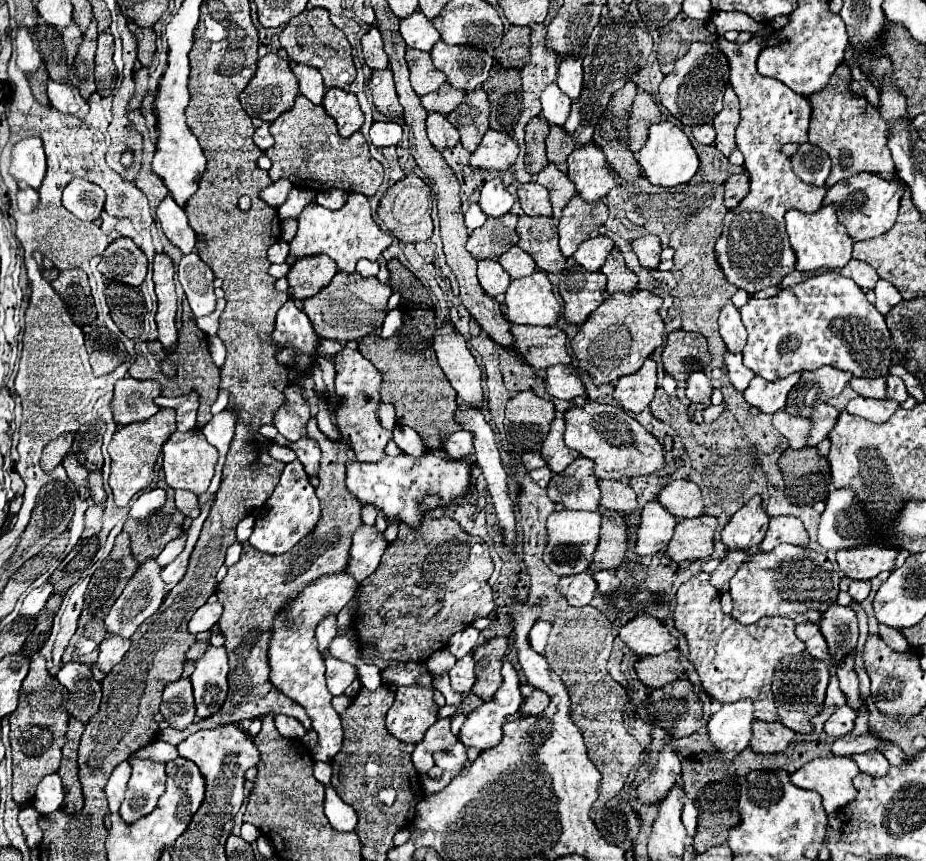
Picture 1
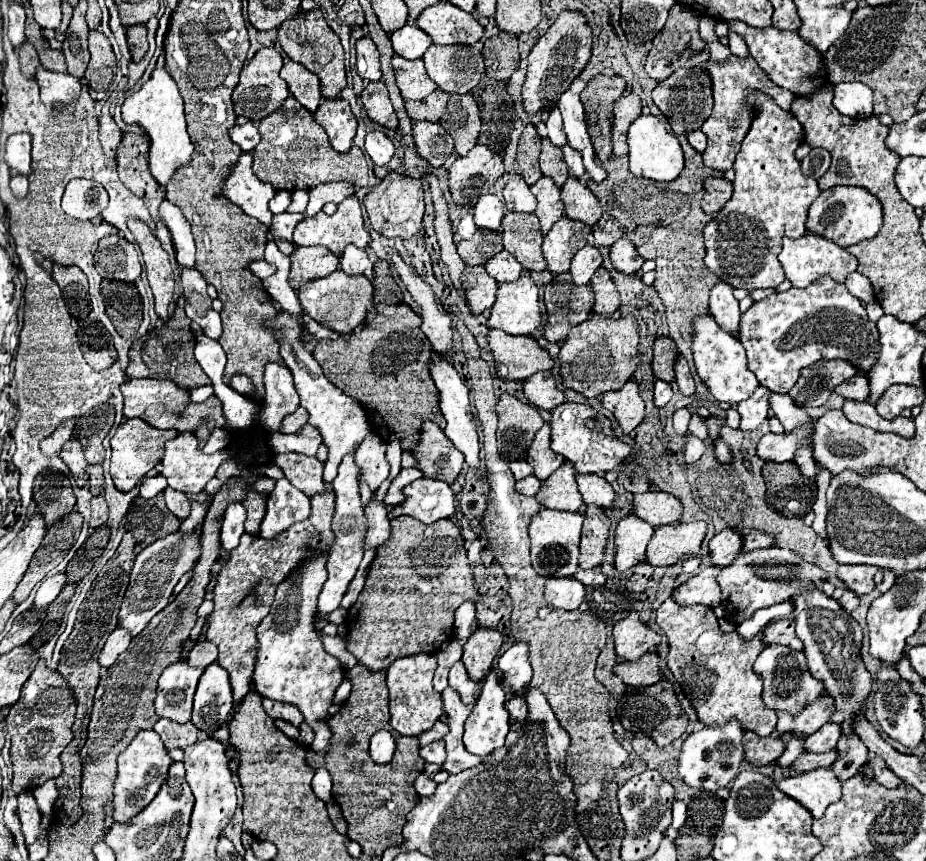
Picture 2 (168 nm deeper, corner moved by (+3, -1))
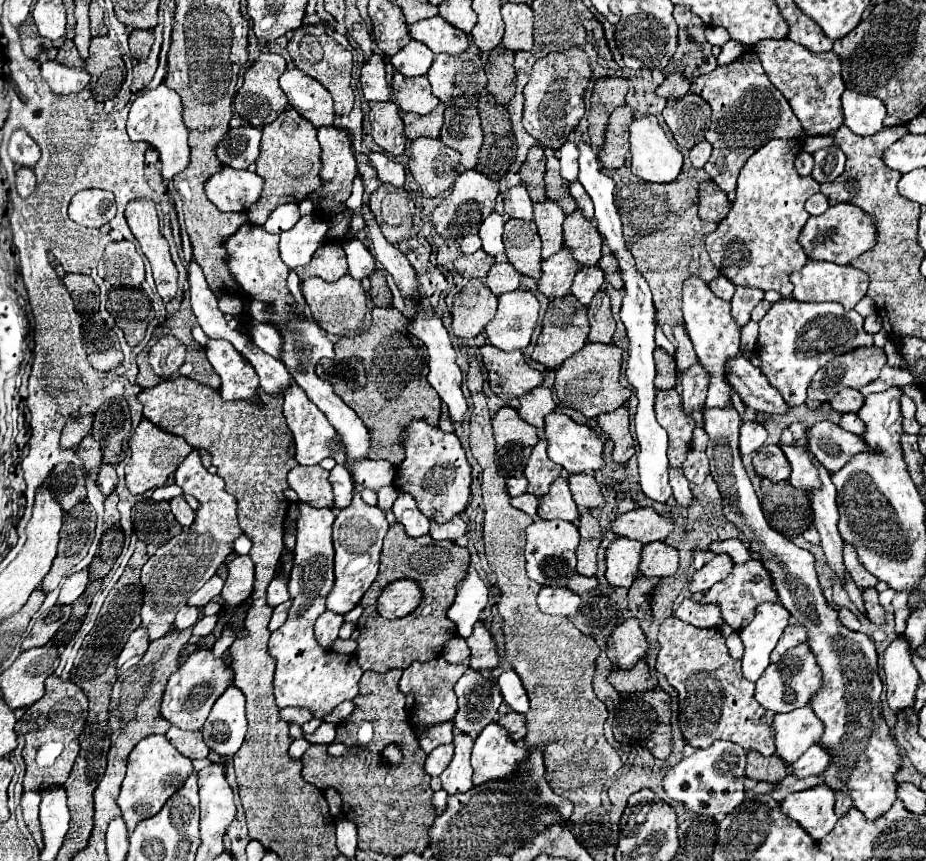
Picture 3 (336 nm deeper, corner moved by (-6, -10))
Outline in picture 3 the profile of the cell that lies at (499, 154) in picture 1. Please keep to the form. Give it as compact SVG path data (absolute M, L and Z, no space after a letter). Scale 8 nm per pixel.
M465 171L461 173L455 183L453 183L453 191L447 199L443 199L435 211L431 213L431 223L435 225L437 233L443 239L461 239L465 235L477 233L481 221L495 209L495 199L497 199L499 191L497 191L497 181L491 181L489 177L477 173L477 171Z

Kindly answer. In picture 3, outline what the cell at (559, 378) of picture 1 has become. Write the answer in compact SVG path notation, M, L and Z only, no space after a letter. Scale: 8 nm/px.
M539 385L537 389L531 389L523 397L519 397L519 407L517 407L519 417L525 423L537 427L539 435L543 433L543 425L545 425L543 417L551 411L555 411L555 401L553 401L551 389L543 387L543 385Z

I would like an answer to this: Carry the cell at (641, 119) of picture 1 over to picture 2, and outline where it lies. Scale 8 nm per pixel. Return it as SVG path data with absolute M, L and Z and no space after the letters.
M624 94L614 104L614 128L612 128L612 142L614 142L614 156L624 156L628 152L628 128L630 124L642 114L642 100L636 94Z

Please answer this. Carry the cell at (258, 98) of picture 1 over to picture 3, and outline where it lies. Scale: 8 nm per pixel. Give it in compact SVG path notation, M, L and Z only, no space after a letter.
M263 53L259 55L251 67L245 71L245 79L241 89L235 95L235 111L237 115L241 115L249 125L257 127L257 125L267 125L273 123L279 113L283 113L287 109L287 101L285 101L285 93L281 93L281 87L277 83L279 75L285 71L285 59L281 55L275 53Z

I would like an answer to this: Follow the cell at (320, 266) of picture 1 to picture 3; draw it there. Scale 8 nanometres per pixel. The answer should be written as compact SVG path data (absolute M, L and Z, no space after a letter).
M325 243L317 249L309 265L295 269L299 279L305 281L309 277L321 277L325 281L337 281L339 277L347 275L347 261L341 245Z

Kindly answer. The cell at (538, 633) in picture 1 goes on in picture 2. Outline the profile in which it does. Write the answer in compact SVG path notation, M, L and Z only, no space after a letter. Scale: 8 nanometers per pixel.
M516 642L512 644L498 660L498 668L504 674L504 684L514 690L522 692L532 678L532 666L530 666L530 650L528 642Z

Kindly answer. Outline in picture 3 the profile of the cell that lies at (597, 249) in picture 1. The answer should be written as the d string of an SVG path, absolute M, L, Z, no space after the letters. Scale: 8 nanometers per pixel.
M599 267L593 269L579 269L575 275L575 281L571 285L571 293L577 297L577 301L581 305L589 305L593 295L599 291L601 283L603 283L603 273Z

